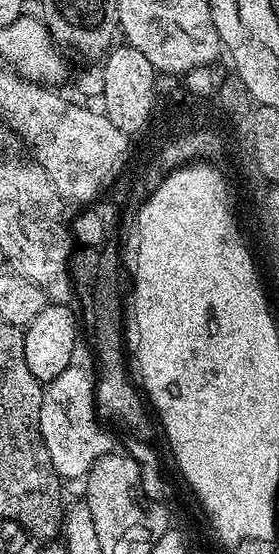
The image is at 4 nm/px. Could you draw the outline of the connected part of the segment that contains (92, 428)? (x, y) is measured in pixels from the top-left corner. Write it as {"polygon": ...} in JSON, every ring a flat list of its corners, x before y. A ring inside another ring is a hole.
{"polygon":[[73,366,62,370,62,374,58,374,58,378,54,378,44,388,41,408,41,442,46,446,53,470,65,481,76,480,79,476,80,479,87,477,88,472,94,466,94,462,98,462,98,458,102,458,108,452,113,451,114,444,112,444,111,438,100,429,96,416,98,417,98,405,94,391,94,380,89,369,87,372,84,368]]}

